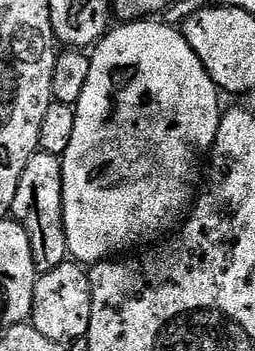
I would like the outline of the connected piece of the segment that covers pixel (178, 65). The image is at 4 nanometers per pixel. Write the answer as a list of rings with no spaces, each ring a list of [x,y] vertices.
[[[139,18],[119,23],[119,28],[117,26],[111,27],[92,49],[88,83],[84,86],[84,94],[80,94],[78,103],[74,108],[75,129],[72,132],[72,142],[69,143],[66,152],[60,156],[62,181],[64,182],[62,209],[64,210],[66,250],[77,263],[83,266],[93,266],[102,263],[103,260],[133,253],[130,252],[133,248],[145,249],[155,242],[165,241],[171,233],[181,228],[186,223],[196,203],[196,193],[200,188],[198,171],[203,171],[204,161],[207,159],[211,148],[214,147],[214,139],[218,133],[224,111],[224,105],[218,101],[220,89],[214,85],[214,79],[201,64],[196,50],[185,39],[183,33],[177,27],[176,29],[169,28],[168,25],[161,24],[160,21],[162,20],[158,18]]]

